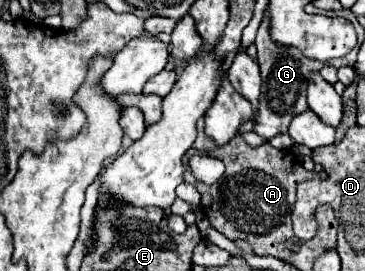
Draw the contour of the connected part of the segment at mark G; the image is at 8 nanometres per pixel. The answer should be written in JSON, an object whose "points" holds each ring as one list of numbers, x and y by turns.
{"points":[[266,19,262,21,262,25,258,29,256,47,258,47,258,63,260,63,262,83,266,83,266,97,260,99,260,113,258,113,258,119,256,119,256,125,254,125,254,133,258,133,264,141,270,141,274,135,286,133,290,121,298,113,308,109,308,103,306,103,308,73,320,71,328,63,312,61,312,59,304,57,302,53,294,53,294,49,274,45,272,39,270,39,270,33,268,33]]}

